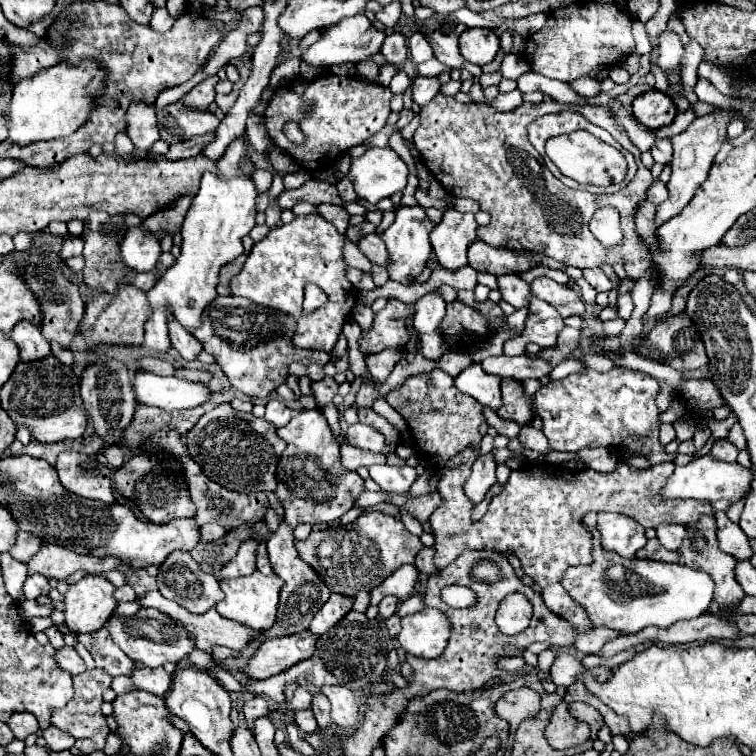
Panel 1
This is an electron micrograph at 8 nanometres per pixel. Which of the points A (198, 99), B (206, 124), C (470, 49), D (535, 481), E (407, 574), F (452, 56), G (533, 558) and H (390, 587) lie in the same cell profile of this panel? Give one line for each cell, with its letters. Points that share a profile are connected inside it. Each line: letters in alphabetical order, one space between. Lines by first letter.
A
B
C
D G
E H
F

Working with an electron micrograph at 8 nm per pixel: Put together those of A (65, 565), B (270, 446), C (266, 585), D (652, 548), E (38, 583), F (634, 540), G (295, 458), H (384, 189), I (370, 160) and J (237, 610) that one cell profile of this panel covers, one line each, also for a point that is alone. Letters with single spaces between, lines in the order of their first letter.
A
B
C J
D
E
F
G
H I

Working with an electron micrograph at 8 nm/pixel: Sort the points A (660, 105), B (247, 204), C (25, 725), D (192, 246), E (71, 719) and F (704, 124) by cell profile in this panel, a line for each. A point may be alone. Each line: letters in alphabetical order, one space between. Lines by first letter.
A
B D
C
E
F

